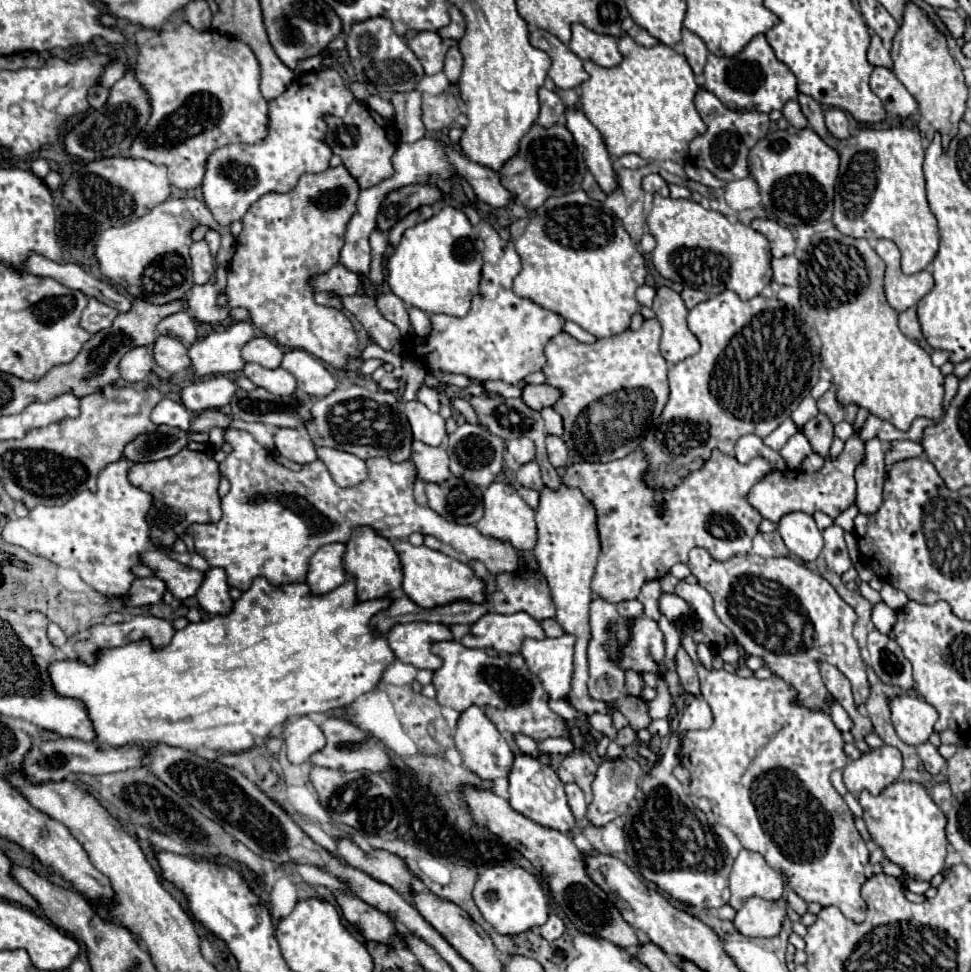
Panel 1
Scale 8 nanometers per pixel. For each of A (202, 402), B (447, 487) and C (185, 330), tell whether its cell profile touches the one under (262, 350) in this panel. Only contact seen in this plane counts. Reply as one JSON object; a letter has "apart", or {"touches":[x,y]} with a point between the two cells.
{"A":"apart","B":"apart","C":"apart"}

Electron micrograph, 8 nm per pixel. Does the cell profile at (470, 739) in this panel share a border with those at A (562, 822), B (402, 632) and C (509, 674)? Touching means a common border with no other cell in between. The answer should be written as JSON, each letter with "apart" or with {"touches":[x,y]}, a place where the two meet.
{"A":{"touches":[511,766]},"B":"apart","C":{"touches":[487,717]}}

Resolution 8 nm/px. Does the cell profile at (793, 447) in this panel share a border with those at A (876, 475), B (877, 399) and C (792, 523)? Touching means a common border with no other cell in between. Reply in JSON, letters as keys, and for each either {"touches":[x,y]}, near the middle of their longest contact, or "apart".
{"A":"apart","B":"apart","C":"apart"}

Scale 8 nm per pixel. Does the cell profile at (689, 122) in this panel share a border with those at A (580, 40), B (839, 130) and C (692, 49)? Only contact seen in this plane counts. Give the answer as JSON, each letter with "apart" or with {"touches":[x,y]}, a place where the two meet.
{"A":{"touches":[605,66]},"B":"apart","C":{"touches":[687,61]}}

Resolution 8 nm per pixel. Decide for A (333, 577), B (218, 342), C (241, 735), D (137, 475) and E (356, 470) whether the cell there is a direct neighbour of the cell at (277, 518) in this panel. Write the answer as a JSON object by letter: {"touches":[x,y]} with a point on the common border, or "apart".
{"A":{"touches":[315,552]},"B":"apart","C":{"touches":[271,583]},"D":{"touches":[208,522]},"E":{"touches":[337,483]}}

